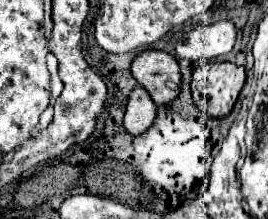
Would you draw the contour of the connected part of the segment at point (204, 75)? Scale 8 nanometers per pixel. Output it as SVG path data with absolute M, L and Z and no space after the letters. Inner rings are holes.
M208 63L194 71L192 95L200 111L210 117L226 117L246 81L244 67L234 63ZM228 99L228 109L226 109Z

